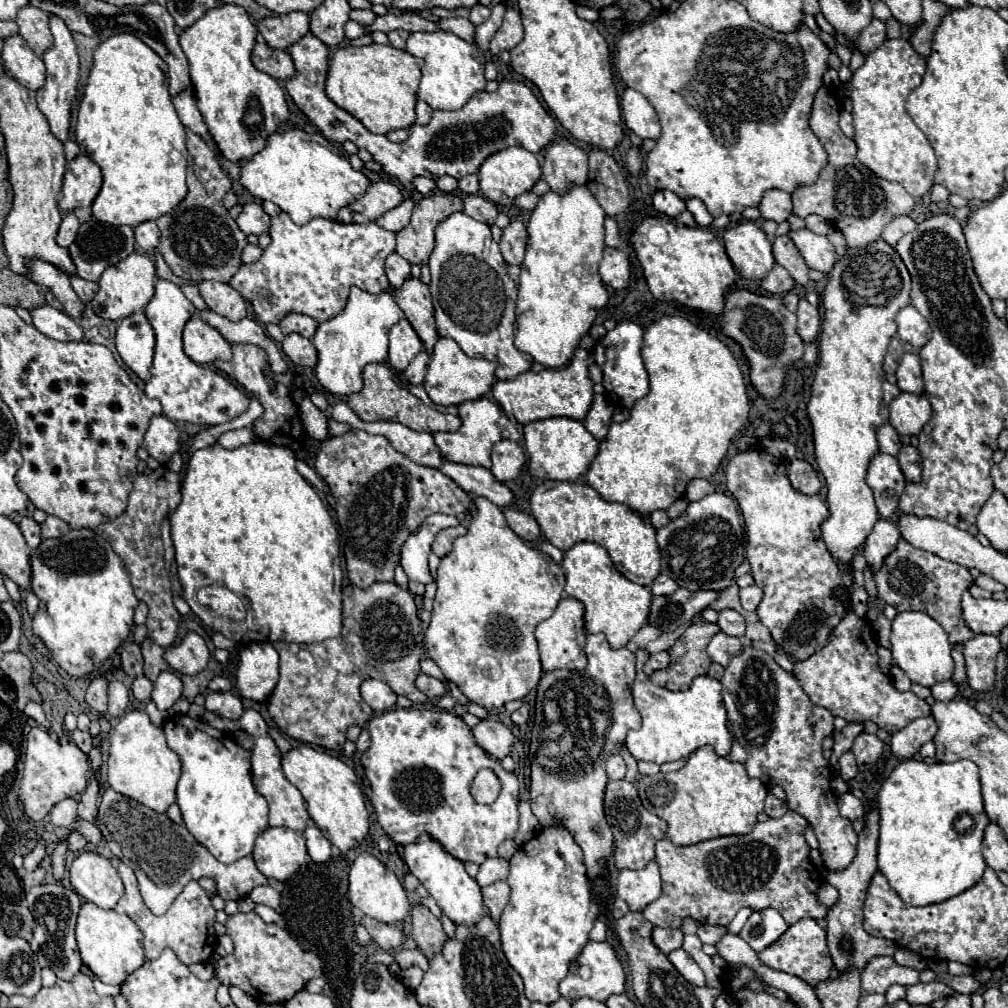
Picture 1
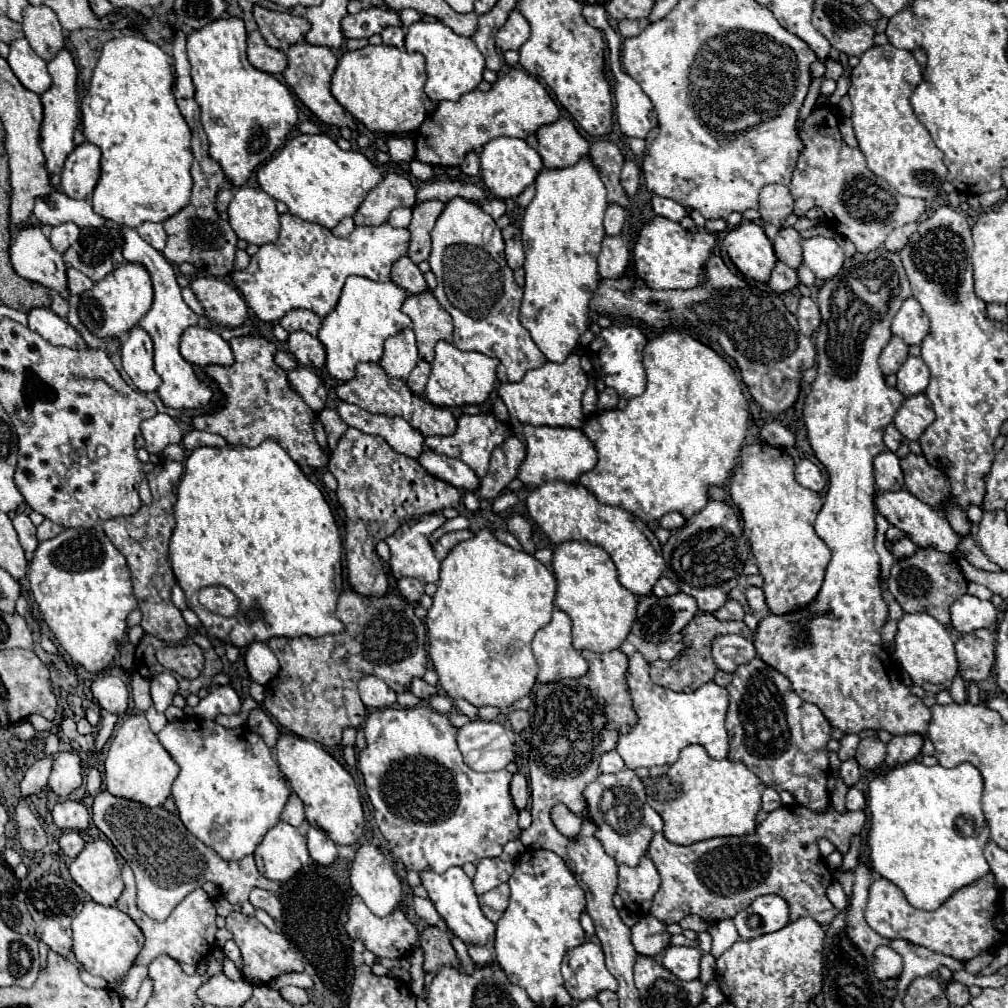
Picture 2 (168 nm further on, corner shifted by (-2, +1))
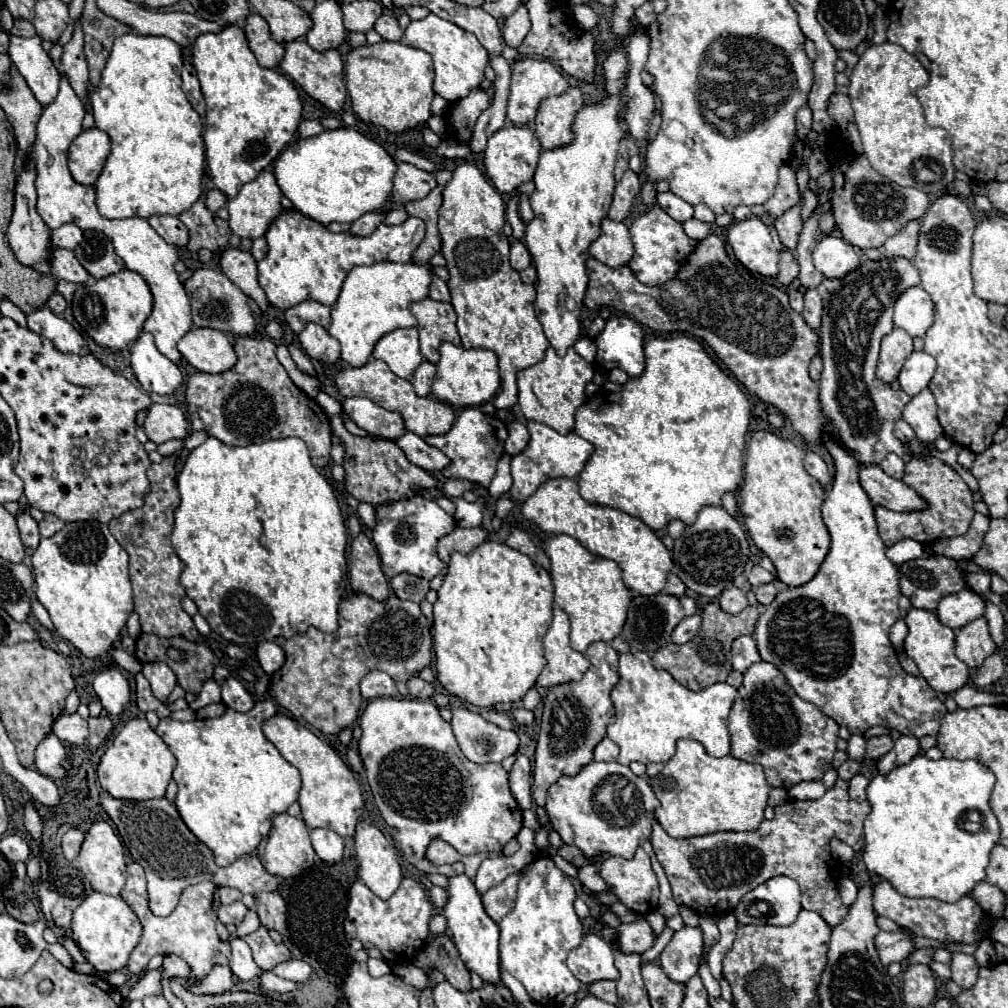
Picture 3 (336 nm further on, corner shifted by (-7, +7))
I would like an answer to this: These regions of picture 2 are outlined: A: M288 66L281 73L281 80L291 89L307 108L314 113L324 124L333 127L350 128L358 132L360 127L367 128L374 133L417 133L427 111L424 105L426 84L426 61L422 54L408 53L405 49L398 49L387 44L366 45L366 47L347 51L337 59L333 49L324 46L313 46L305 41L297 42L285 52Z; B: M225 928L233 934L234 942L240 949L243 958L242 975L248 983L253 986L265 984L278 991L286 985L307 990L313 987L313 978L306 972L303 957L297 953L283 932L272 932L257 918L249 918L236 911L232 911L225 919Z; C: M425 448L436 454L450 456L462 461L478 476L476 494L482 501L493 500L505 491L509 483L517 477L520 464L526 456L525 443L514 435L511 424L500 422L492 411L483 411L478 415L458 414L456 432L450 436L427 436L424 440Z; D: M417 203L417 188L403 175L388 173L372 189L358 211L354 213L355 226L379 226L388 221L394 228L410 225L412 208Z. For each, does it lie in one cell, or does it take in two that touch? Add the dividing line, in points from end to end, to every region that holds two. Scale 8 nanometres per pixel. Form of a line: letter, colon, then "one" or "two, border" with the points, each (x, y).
A: two, border (337, 59), (331, 75), (331, 94), (360, 126)
B: two, border (305, 972), (287, 971), (279, 973), (272, 977), (267, 984)
C: two, border (513, 435), (509, 435), (492, 451), (487, 473), (479, 479)
D: two, border (411, 208), (398, 206), (389, 214), (387, 220)

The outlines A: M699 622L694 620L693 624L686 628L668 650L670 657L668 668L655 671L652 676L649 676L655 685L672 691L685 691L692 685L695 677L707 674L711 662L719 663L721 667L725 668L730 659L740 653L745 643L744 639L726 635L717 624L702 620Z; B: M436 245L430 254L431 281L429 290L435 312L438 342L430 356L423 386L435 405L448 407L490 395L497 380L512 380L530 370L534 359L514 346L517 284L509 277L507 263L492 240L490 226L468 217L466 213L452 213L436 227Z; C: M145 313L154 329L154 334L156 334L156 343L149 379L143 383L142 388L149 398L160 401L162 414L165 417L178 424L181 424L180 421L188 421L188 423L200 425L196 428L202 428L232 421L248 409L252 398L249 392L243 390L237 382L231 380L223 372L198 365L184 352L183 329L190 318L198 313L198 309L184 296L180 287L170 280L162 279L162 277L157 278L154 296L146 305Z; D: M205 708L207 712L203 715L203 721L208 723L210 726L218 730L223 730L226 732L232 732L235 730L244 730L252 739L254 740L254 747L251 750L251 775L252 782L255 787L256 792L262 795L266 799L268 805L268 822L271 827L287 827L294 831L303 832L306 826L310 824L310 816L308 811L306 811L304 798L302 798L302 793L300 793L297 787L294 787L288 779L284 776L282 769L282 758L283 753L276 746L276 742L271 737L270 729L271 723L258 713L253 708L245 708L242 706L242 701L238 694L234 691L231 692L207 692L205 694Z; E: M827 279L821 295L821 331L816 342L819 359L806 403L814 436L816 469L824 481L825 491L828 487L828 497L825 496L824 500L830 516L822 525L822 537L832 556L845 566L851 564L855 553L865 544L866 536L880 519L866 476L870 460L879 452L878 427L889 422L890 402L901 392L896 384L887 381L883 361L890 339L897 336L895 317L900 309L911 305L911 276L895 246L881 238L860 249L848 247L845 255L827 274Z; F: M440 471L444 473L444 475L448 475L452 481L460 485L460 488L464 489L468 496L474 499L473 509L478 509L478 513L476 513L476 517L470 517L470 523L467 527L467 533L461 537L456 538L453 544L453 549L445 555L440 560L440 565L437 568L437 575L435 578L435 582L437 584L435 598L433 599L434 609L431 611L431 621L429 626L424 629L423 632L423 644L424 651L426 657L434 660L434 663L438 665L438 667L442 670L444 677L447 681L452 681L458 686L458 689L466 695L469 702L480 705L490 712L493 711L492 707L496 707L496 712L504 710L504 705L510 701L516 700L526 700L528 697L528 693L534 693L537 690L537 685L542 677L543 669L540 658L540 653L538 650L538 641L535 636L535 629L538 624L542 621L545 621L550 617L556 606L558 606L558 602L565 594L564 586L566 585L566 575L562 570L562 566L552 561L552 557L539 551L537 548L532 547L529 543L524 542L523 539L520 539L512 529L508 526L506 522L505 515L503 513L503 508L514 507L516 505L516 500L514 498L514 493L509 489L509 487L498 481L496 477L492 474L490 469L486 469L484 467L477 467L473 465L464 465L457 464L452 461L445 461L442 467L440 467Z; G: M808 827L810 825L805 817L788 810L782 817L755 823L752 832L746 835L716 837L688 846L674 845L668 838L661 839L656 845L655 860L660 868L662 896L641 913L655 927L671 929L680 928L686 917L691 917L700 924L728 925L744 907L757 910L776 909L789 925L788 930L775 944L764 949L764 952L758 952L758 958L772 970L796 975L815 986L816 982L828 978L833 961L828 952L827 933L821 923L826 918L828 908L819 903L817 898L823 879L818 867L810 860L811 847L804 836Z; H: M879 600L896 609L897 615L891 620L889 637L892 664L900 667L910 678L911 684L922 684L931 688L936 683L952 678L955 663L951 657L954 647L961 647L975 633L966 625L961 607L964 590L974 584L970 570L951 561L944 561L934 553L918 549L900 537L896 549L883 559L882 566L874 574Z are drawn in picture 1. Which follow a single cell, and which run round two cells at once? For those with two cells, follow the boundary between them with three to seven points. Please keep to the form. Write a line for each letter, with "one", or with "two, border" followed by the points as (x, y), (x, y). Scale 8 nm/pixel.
A: two, border (720, 632), (706, 645), (706, 651), (711, 661)
B: two, border (439, 338), (450, 337), (469, 356), (493, 360), (496, 364), (494, 376), (497, 379)
C: one
D: two, border (246, 708), (239, 717), (235, 718), (225, 718), (214, 712), (207, 712)
E: one
F: two, border (474, 499), (477, 496), (483, 496), (502, 508)
G: two, border (820, 922), (808, 916), (800, 918), (789, 925)
H: two, border (897, 612), (904, 610), (927, 612), (942, 627), (947, 639), (954, 646)

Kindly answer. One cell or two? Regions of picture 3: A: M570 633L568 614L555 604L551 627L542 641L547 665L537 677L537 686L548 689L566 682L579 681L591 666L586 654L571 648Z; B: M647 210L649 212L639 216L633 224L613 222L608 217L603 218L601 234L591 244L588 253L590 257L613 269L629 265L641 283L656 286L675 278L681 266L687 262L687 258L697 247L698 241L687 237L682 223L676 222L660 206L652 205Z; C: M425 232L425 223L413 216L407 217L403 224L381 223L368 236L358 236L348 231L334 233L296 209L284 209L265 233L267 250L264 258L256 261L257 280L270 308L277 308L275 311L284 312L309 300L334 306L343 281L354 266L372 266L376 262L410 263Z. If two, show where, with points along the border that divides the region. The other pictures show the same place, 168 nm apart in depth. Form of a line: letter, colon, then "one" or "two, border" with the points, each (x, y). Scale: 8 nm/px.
A: one
B: two, border (629, 224), (629, 237), (633, 253), (627, 262), (628, 264)
C: one

